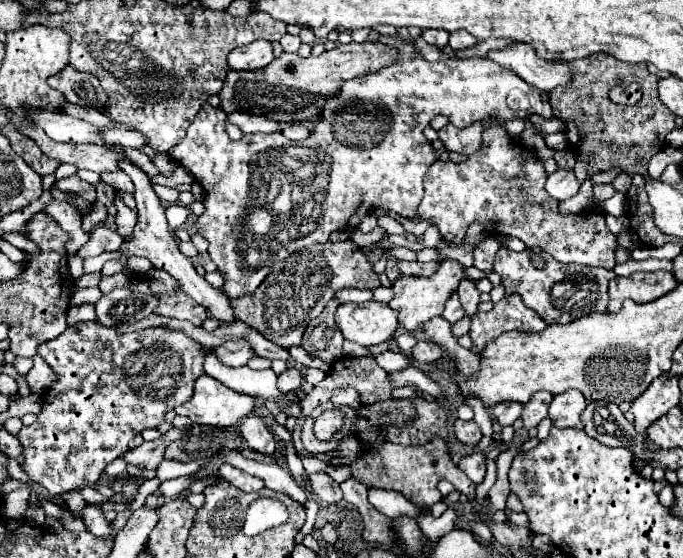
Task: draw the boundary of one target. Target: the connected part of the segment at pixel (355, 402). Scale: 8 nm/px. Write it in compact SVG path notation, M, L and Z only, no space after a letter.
M344 386L344 388L338 388L332 392L332 398L334 406L342 406L342 404L348 404L348 406L356 406L360 408L360 398L358 398L358 392L350 386Z

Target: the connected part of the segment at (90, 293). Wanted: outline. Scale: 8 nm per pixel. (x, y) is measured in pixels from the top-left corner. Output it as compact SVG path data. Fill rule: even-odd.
M84 288L84 290L74 290L70 296L70 306L76 304L94 304L100 298L98 288Z

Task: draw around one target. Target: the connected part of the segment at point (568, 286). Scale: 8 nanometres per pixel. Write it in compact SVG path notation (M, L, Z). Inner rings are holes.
M502 248L494 262L494 272L502 276L506 294L520 294L524 304L540 314L546 324L568 324L592 312L606 312L608 308L608 282L616 276L614 270L590 266L566 266L554 260L544 250L514 252Z

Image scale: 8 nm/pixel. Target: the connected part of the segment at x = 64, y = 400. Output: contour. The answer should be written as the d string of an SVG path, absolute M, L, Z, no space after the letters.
M80 322L66 328L56 340L40 344L38 354L50 364L58 380L46 392L38 420L32 426L24 426L18 434L26 458L22 468L52 496L96 484L104 468L128 450L128 442L136 434L146 428L156 428L168 410L192 398L194 382L204 374L202 354L206 350L206 346L194 342L184 332L170 328L158 326L120 334L96 322Z

